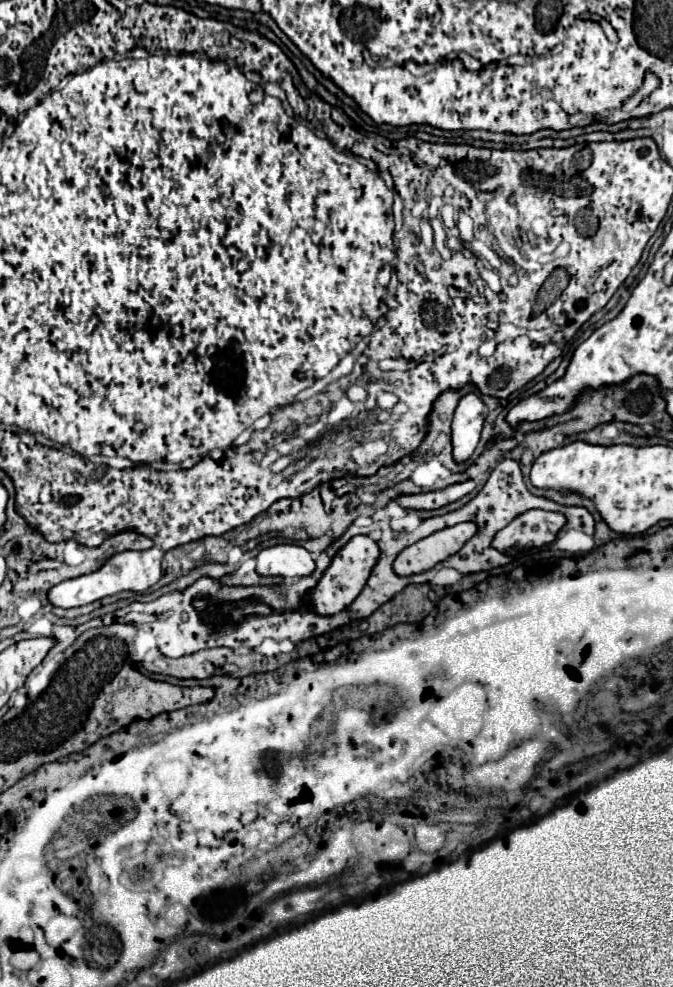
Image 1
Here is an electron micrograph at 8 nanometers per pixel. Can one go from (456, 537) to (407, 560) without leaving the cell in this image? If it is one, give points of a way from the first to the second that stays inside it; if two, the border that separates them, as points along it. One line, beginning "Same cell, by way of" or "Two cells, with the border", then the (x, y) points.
Same cell, by way of (431, 547)

